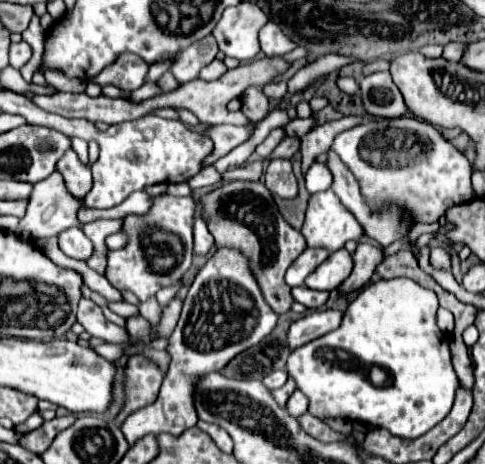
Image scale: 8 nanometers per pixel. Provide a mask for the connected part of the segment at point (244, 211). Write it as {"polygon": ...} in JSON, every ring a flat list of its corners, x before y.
{"polygon":[[228,181,220,189,204,195,202,205,202,217,206,219,208,229,214,235,218,247,240,249,250,259,250,267,256,275,256,281,262,289,266,303,276,313,290,311,294,299,290,287,284,281,284,275,286,269,294,263,294,259,306,249,306,241,300,231,292,229,284,221,266,185,250,181]]}

